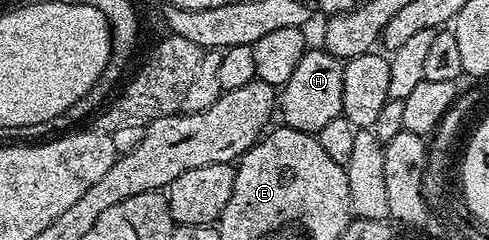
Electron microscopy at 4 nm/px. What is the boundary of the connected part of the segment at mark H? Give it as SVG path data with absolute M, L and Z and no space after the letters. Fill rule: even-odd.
M323 47L309 48L302 55L298 67L294 67L294 75L279 90L278 113L284 116L283 124L294 131L320 133L330 119L341 116L342 107L342 79L344 67L341 58L335 57Z

